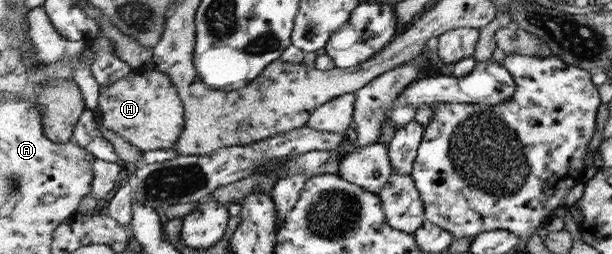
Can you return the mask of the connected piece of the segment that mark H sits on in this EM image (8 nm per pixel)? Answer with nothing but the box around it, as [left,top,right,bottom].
[99,70,187,151]

